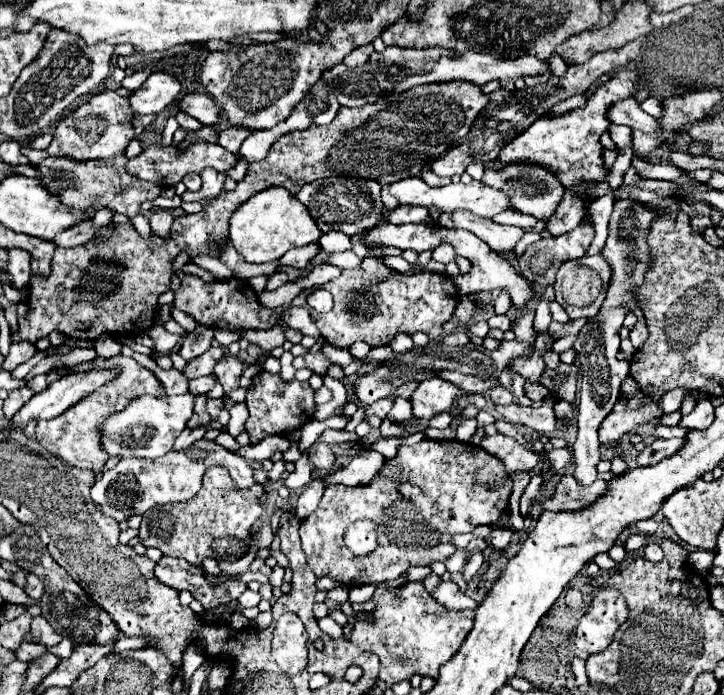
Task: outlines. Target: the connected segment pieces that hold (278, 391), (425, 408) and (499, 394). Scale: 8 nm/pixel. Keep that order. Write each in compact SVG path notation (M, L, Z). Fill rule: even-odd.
M259 372L247 392L247 408L249 408L249 418L245 422L245 430L249 434L251 444L261 442L263 438L271 434L291 434L293 430L303 428L309 420L313 420L315 412L315 390L311 388L309 382L283 382L279 374L269 374L269 372Z
M441 376L423 380L411 396L413 416L419 420L429 420L441 412L447 412L455 404L459 390L459 386L455 386L453 382L445 382Z
M495 386L491 392L489 392L489 400L493 402L493 404L511 404L513 402L513 394L511 394L511 390L507 390L507 388L503 388L503 386Z

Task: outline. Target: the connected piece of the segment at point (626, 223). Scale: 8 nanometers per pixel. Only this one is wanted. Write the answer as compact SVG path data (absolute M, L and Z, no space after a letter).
M619 198L615 200L615 210L609 220L609 238L601 256L609 260L613 268L613 280L609 284L609 292L601 312L597 316L587 318L587 324L581 328L575 340L575 352L581 366L581 396L579 396L579 414L577 414L577 442L573 444L573 460L575 472L573 476L581 484L593 484L597 480L597 464L601 462L601 442L597 436L597 428L605 420L605 416L613 410L621 382L629 376L629 364L621 364L615 354L619 352L619 328L623 320L633 308L639 308L637 296L629 296L633 288L639 288L645 282L645 268L649 268L649 244L645 244L645 236L649 234L649 224L657 218L657 210L649 208L647 204L633 200L633 198Z

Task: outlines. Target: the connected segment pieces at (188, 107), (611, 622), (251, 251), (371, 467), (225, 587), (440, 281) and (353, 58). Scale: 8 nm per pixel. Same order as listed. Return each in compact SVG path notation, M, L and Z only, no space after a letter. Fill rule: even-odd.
M185 94L179 102L177 102L181 112L191 114L193 118L197 118L203 124L209 126L217 126L221 122L221 110L217 108L217 104L213 104L211 96L205 94Z
M605 588L599 592L583 618L577 624L575 646L585 654L595 654L605 650L619 624L627 620L627 604L621 592Z
M269 188L251 196L241 208L237 208L229 224L229 238L233 246L245 256L247 262L255 264L279 260L287 250L317 242L321 236L317 222L309 216L309 208L305 208L305 204L301 204L285 188Z
M365 450L363 454L355 456L355 460L349 462L343 470L337 470L337 472L329 474L325 480L327 480L327 484L343 482L347 486L369 484L375 478L375 474L381 470L385 460L387 458L383 454L379 454L375 450Z
M163 556L157 562L155 576L163 584L167 584L175 590L189 590L203 604L205 610L211 610L225 602L237 600L247 590L247 584L231 582L231 580L227 580L223 584L211 584L205 578L201 568L191 566L189 562L181 560L181 558L169 558L169 556Z
M365 256L357 268L343 270L341 276L335 278L335 308L325 316L313 318L313 322L319 328L321 336L337 348L349 348L357 340L365 340L371 346L381 346L381 344L389 344L401 332L403 334L425 332L431 340L439 338L443 334L441 326L453 318L455 306L457 306L457 288L447 274L419 272L413 276L405 276L385 266L381 256Z
M367 44L367 46L355 48L343 62L345 62L345 66L349 66L349 68L357 68L357 66L365 64L371 54L373 54L373 44Z

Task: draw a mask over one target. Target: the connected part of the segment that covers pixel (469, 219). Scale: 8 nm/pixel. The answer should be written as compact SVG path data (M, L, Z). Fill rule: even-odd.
M459 210L453 214L453 222L457 228L469 230L475 236L479 236L483 242L487 242L495 252L509 254L515 250L517 242L525 236L523 228L517 226L503 226L495 224L489 218L481 218L477 214L471 214L467 210Z

